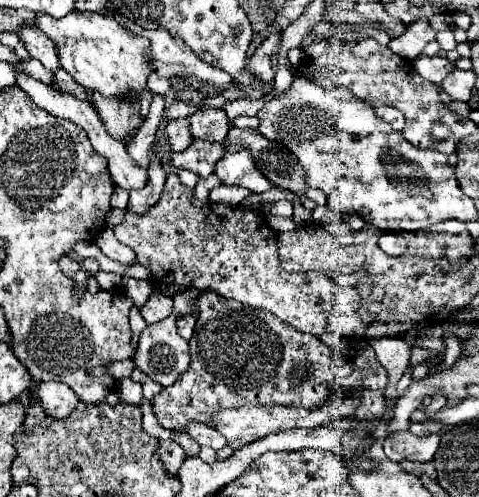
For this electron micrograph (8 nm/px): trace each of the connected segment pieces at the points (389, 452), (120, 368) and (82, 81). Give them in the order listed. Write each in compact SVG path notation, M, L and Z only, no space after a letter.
M408 430L398 434L388 434L384 440L384 452L392 462L412 460L412 462L430 462L438 450L440 436L414 436Z
M122 360L122 362L114 362L110 368L110 374L114 376L114 378L128 378L130 374L132 374L132 370L134 370L134 362L132 360Z
M70 12L64 18L50 18L48 14L36 14L34 24L58 46L60 66L68 70L76 78L76 82L86 90L100 92L104 96L120 96L128 92L142 94L146 90L146 78L148 74L152 74L152 66L144 58L148 54L148 40L128 34L114 18L94 14L94 12Z

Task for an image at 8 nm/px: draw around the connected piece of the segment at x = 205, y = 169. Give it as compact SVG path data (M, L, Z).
M196 140L192 142L184 152L170 154L170 164L180 170L190 170L198 174L200 178L206 178L212 174L216 162L224 156L224 142L210 144Z

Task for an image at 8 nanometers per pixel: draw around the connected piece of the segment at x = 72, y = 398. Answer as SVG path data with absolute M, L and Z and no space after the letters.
M42 382L38 390L38 402L54 420L64 420L78 404L78 398L70 386L62 382Z

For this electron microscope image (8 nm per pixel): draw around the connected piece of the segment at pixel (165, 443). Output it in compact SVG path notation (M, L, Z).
M160 440L156 454L160 456L170 474L178 474L178 468L184 462L184 450L180 448L180 444L176 444L174 440Z

